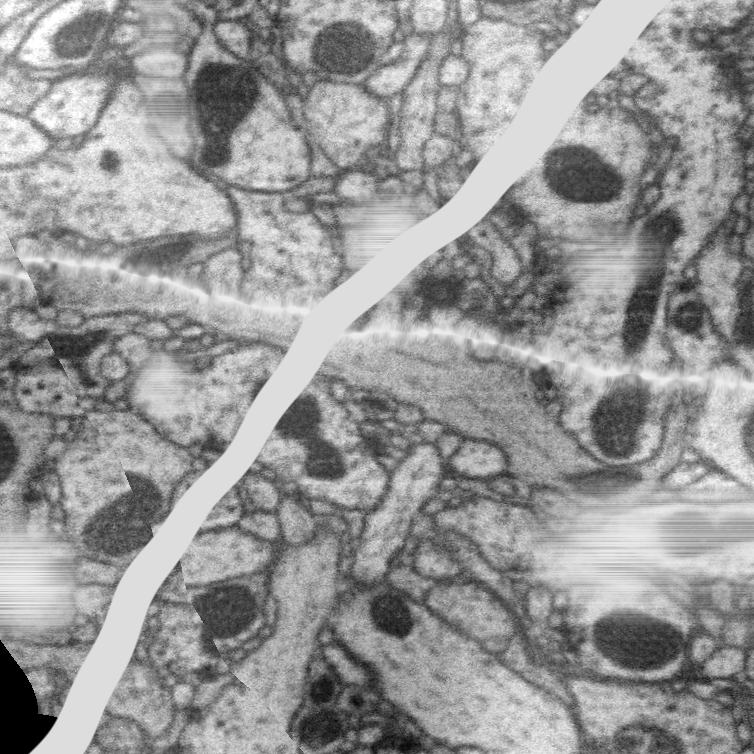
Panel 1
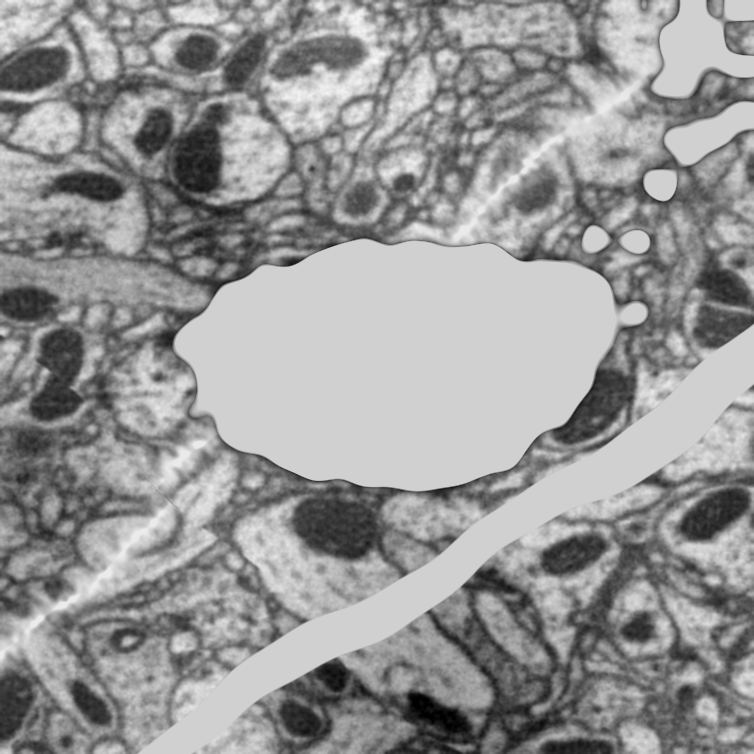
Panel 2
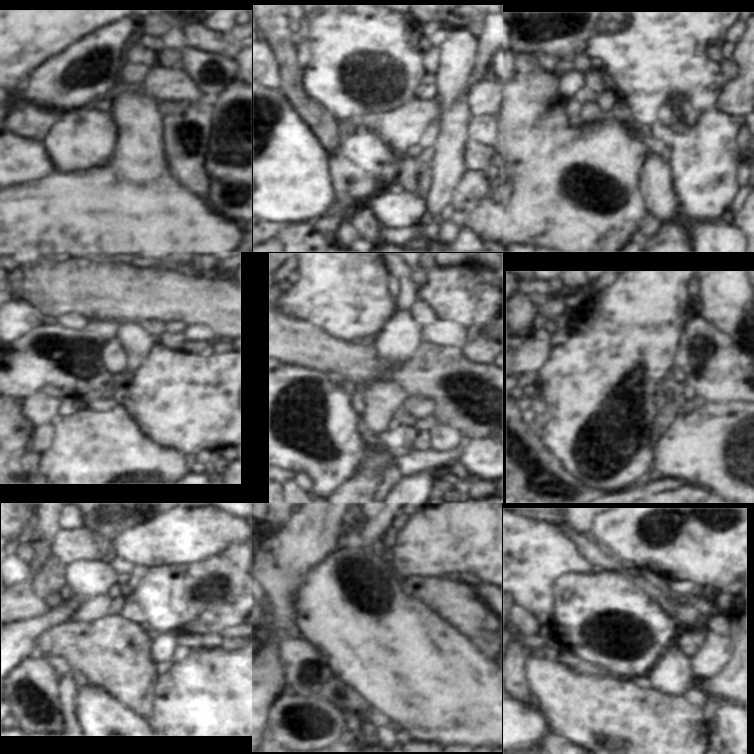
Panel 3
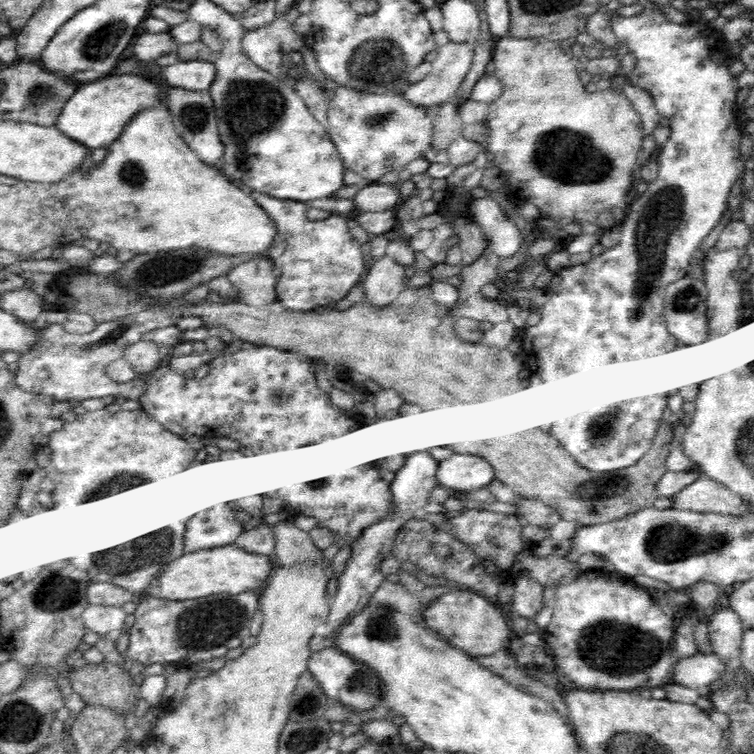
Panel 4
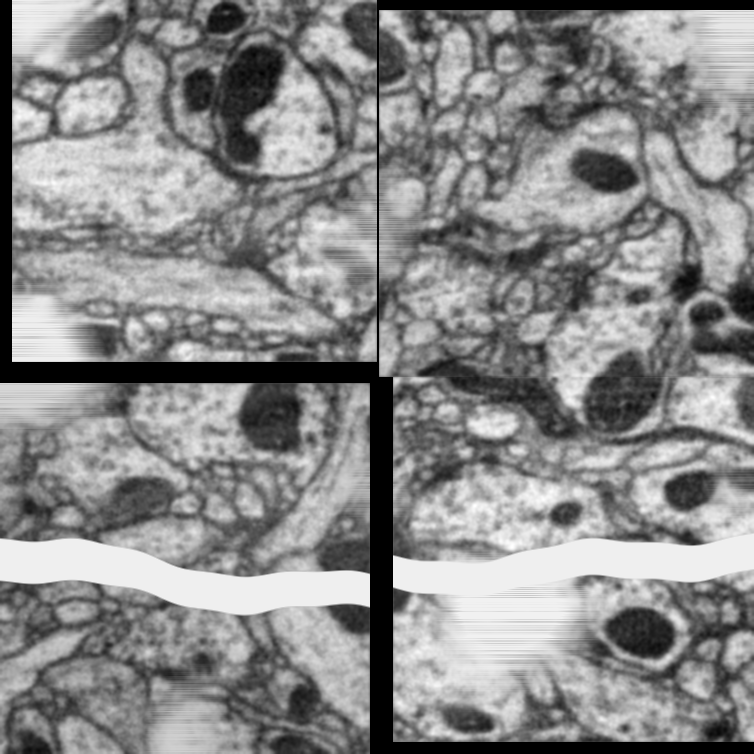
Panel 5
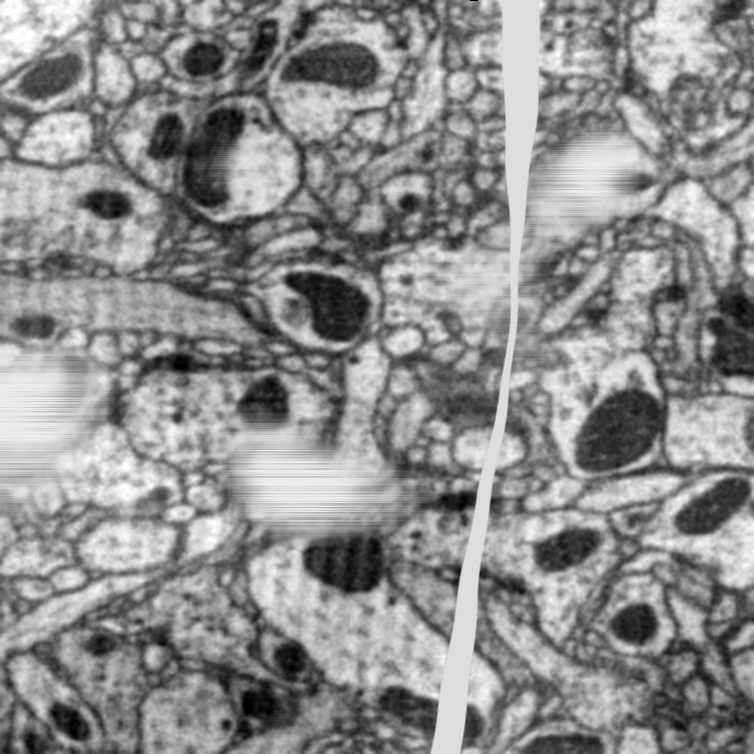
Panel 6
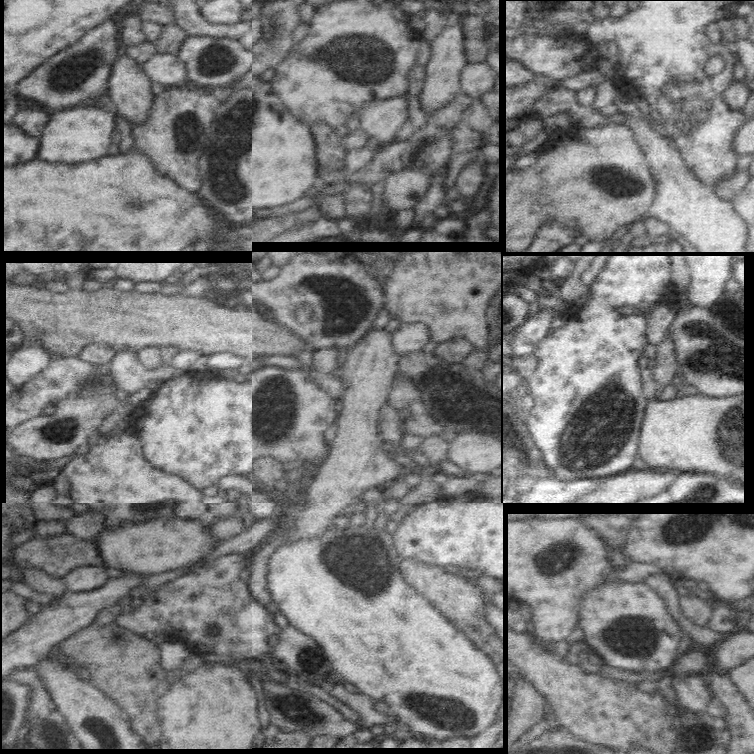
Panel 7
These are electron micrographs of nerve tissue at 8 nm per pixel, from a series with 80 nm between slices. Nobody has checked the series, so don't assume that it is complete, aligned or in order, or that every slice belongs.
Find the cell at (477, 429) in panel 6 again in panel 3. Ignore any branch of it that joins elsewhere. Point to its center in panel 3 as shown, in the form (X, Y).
(492, 460)

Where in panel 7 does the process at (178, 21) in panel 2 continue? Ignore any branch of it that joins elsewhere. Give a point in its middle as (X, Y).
(227, 9)

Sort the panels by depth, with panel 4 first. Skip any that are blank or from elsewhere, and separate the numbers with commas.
4, 1, 3, 5, 7, 6, 2

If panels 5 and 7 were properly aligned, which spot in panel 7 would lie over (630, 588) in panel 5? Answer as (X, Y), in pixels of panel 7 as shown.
(620, 595)

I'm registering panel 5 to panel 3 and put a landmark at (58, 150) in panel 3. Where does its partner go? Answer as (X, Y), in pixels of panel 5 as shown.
(70, 113)

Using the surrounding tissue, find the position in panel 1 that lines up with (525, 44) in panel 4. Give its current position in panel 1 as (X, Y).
(493, 28)

